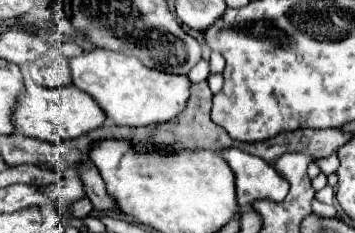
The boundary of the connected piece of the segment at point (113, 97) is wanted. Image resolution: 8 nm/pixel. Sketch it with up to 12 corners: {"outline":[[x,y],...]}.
{"outline":[[106,48],[68,58],[74,86],[118,126],[168,122],[186,76]]}

